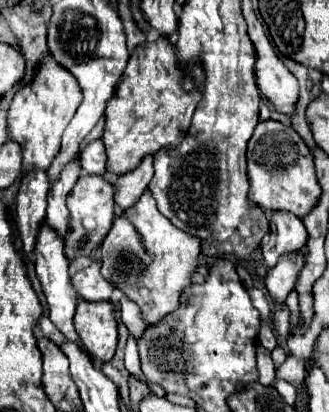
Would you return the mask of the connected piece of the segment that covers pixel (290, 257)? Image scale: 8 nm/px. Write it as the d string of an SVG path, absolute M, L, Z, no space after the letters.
M307 246L297 250L297 254L285 254L285 258L281 258L281 262L277 262L277 266L267 270L265 288L267 288L273 304L283 304L287 294L291 290L295 290L299 272L305 266L305 256L307 256Z

